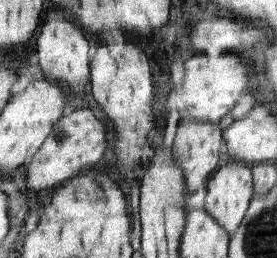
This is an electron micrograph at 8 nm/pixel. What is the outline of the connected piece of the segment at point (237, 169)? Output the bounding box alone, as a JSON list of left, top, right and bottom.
[206,161,256,234]

